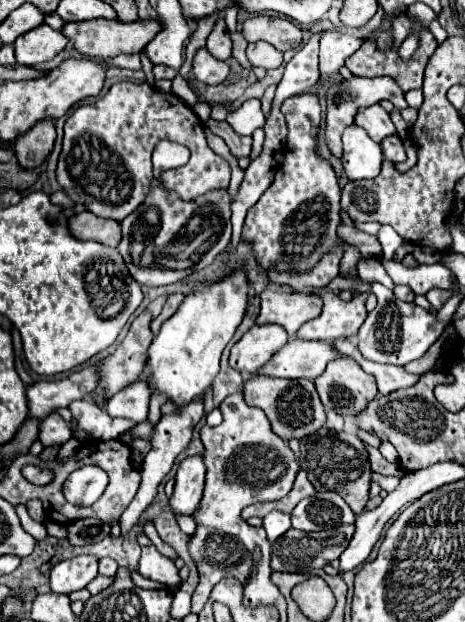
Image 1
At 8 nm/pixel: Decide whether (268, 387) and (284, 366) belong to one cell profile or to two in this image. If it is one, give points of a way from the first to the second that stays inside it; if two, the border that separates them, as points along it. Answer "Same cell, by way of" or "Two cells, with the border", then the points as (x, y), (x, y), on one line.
Two cells, with the border (255, 377), (273, 377), (289, 380), (307, 379), (314, 381)

